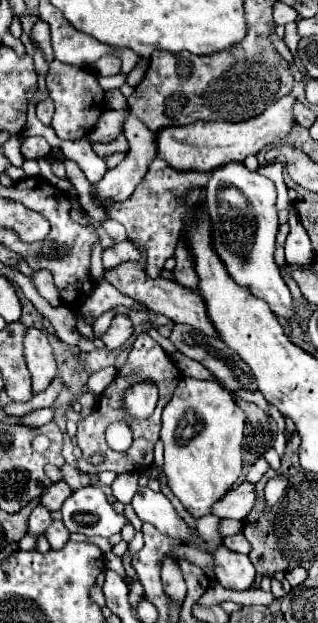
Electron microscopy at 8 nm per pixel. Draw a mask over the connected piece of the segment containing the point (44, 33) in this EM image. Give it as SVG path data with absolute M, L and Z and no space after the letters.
M37 21L33 31L31 31L31 41L33 45L37 45L43 55L45 55L45 61L47 61L47 51L53 51L51 49L51 37L49 37L49 25L45 21Z

